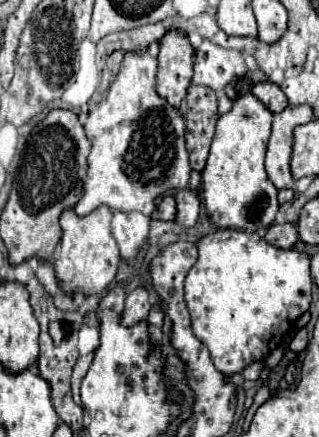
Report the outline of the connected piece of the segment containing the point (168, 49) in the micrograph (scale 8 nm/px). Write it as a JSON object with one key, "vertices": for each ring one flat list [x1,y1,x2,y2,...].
{"vertices":[[169,29,161,39,159,65,157,65,157,93,171,105,179,107,181,99,191,85,193,73,193,47,189,39,177,29]]}

